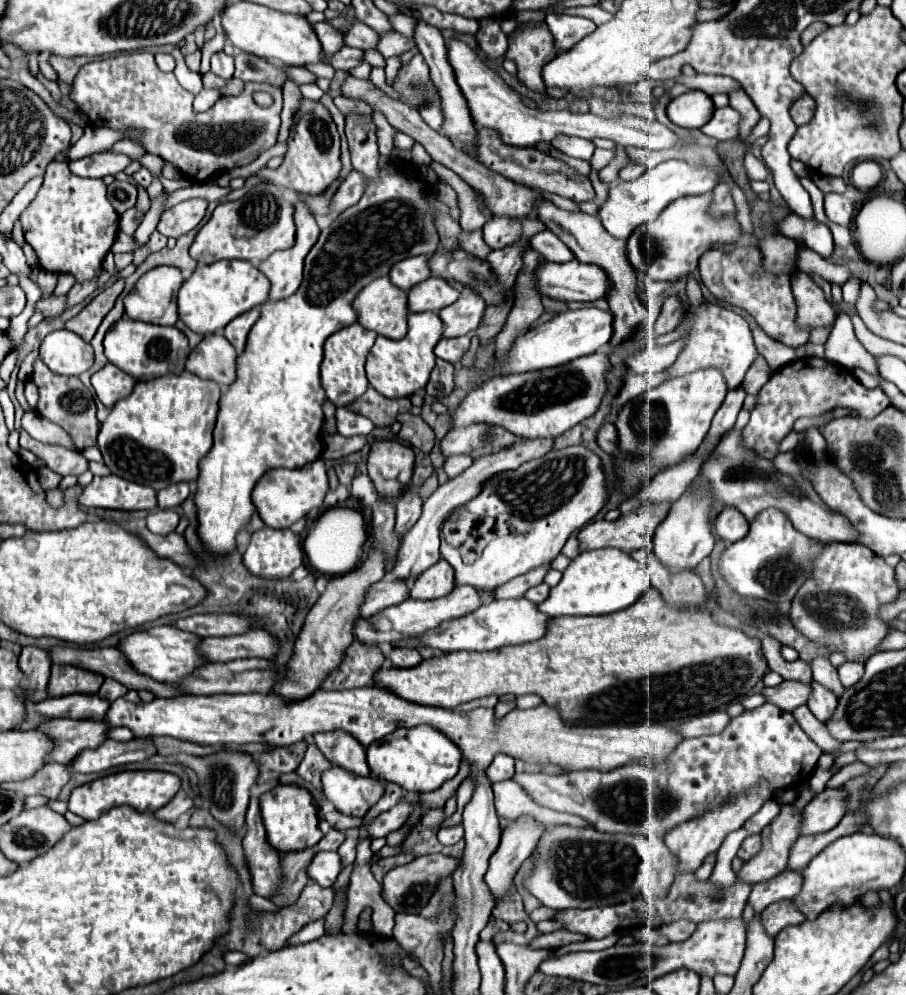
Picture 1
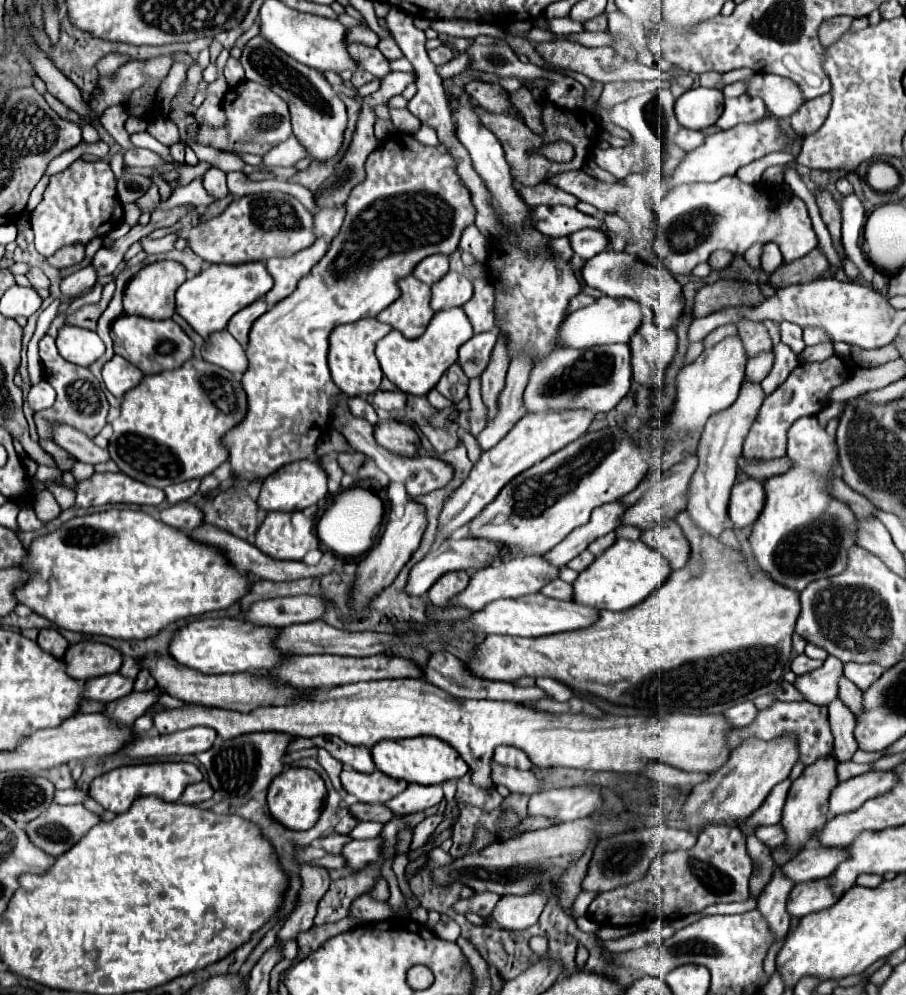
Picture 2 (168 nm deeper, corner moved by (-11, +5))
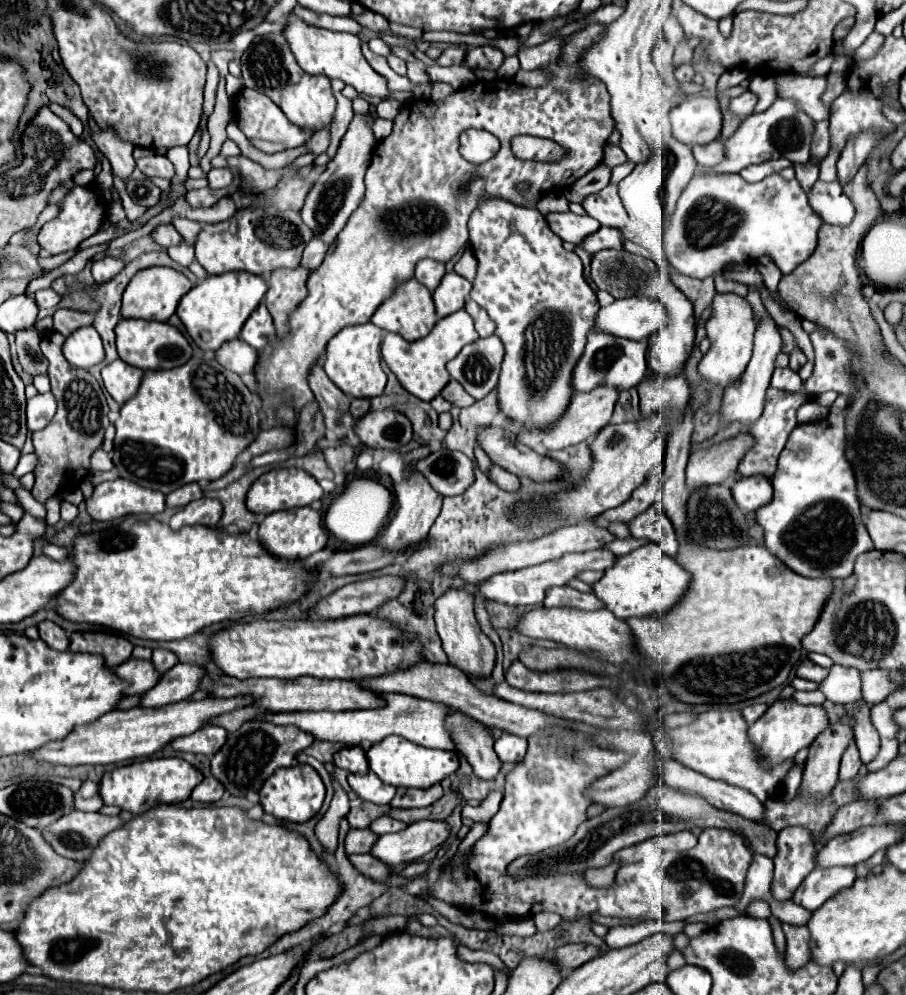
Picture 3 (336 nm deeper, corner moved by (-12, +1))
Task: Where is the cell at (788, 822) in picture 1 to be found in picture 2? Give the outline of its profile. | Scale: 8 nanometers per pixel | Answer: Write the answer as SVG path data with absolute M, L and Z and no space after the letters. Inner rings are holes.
M833 753L819 757L815 763L807 765L807 769L803 769L803 773L793 781L789 795L787 795L785 809L783 809L783 819L781 819L781 825L787 831L787 843L801 845L827 823L829 795L831 795L833 787L839 783L837 765L839 765L839 761L835 759Z

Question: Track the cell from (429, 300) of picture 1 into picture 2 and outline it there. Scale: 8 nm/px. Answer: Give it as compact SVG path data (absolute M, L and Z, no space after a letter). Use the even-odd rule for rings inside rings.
M449 271L439 283L431 287L431 291L431 307L433 311L441 311L465 305L473 295L473 283L465 275Z

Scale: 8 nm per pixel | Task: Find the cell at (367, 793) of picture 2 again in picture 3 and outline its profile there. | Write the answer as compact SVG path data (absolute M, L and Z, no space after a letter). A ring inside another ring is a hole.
M350 773L348 783L350 783L352 791L362 801L370 801L370 803L376 803L376 805L388 805L396 795L396 787L382 783L372 773L366 773L366 775L352 775Z

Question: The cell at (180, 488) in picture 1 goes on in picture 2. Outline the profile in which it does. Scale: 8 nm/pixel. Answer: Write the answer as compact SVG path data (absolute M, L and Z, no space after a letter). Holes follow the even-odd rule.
M191 479L191 481L169 485L165 489L165 495L167 495L167 501L173 505L173 503L179 503L179 501L187 501L197 489L199 489L199 479Z

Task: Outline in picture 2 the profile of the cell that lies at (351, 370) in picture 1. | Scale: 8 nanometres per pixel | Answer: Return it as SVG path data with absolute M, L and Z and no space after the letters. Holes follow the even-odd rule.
M359 319L355 323L339 325L331 331L331 335L329 335L329 369L331 369L333 383L347 397L367 397L379 389L383 371L375 357L375 345L389 331L391 331L391 325L379 323L377 319Z

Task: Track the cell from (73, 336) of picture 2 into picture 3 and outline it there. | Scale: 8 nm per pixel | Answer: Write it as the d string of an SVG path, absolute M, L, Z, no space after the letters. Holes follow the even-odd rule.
M80 327L66 337L64 357L70 365L80 369L90 369L104 359L102 339L94 327Z

